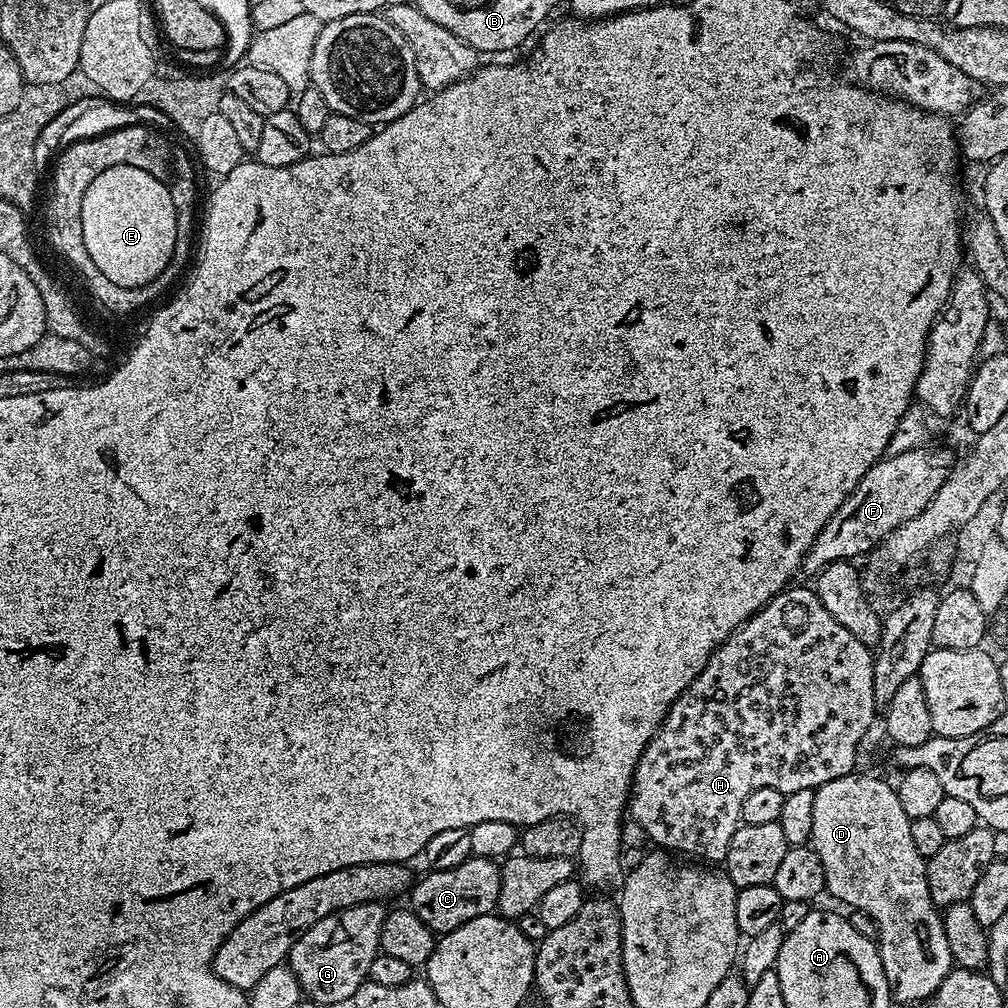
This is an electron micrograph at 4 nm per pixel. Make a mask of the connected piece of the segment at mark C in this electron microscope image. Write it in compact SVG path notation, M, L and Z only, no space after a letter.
M471 855L466 862L441 872L429 871L428 876L419 877L410 889L410 907L430 930L443 934L450 930L458 930L466 922L474 918L491 916L496 912L498 890L500 889L500 864L495 860L478 858Z

